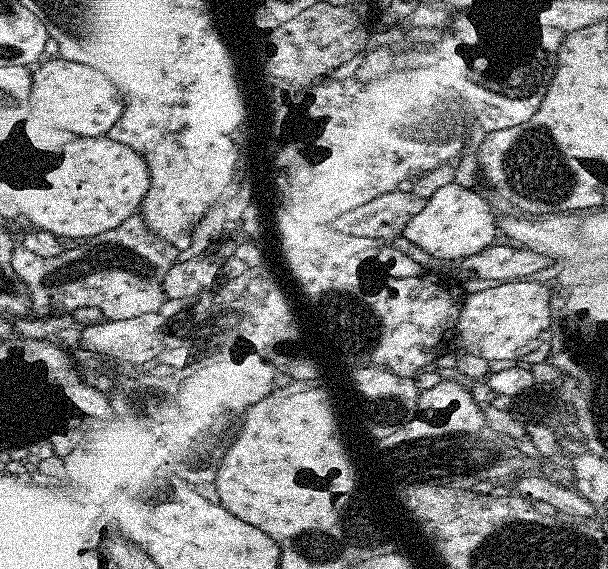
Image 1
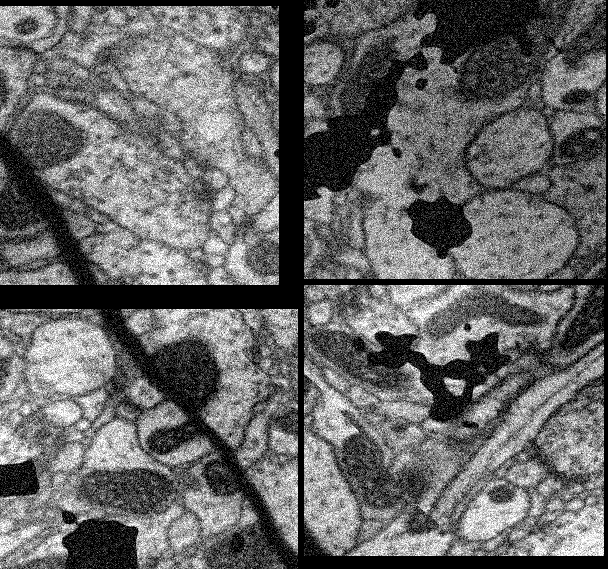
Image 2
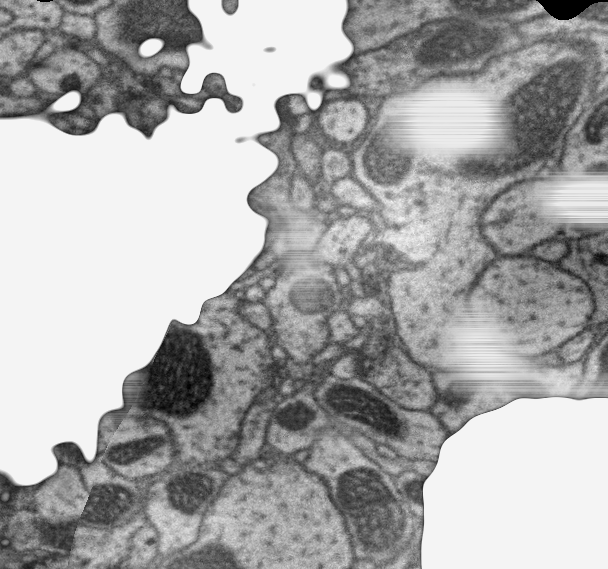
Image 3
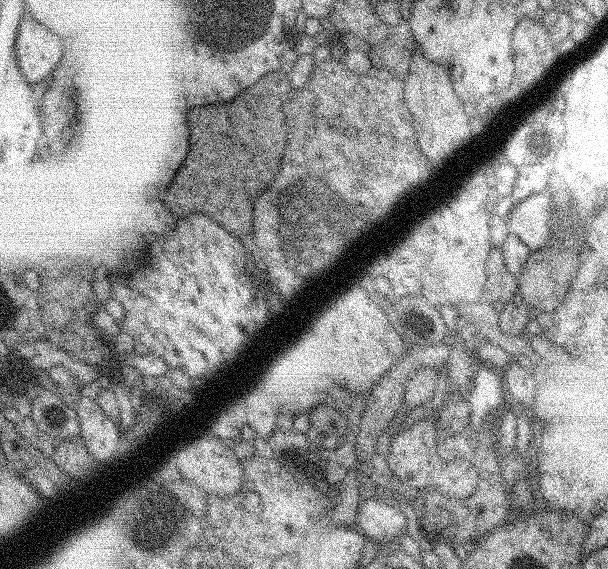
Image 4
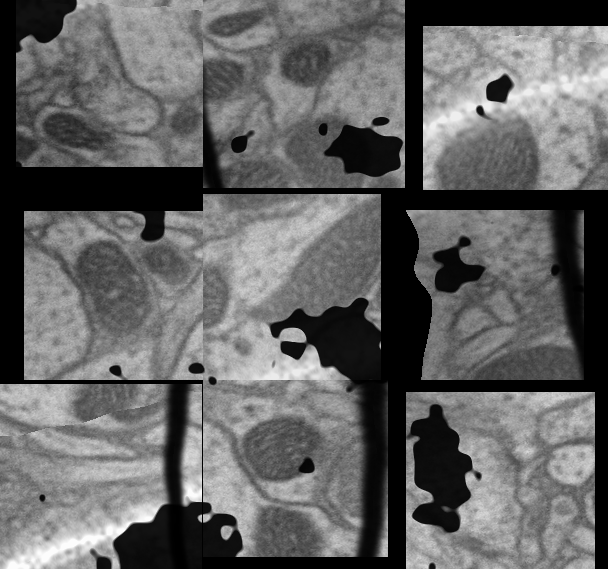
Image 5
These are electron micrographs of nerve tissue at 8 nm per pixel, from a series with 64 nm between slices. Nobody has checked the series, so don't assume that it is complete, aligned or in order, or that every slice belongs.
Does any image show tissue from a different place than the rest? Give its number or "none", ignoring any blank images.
4

